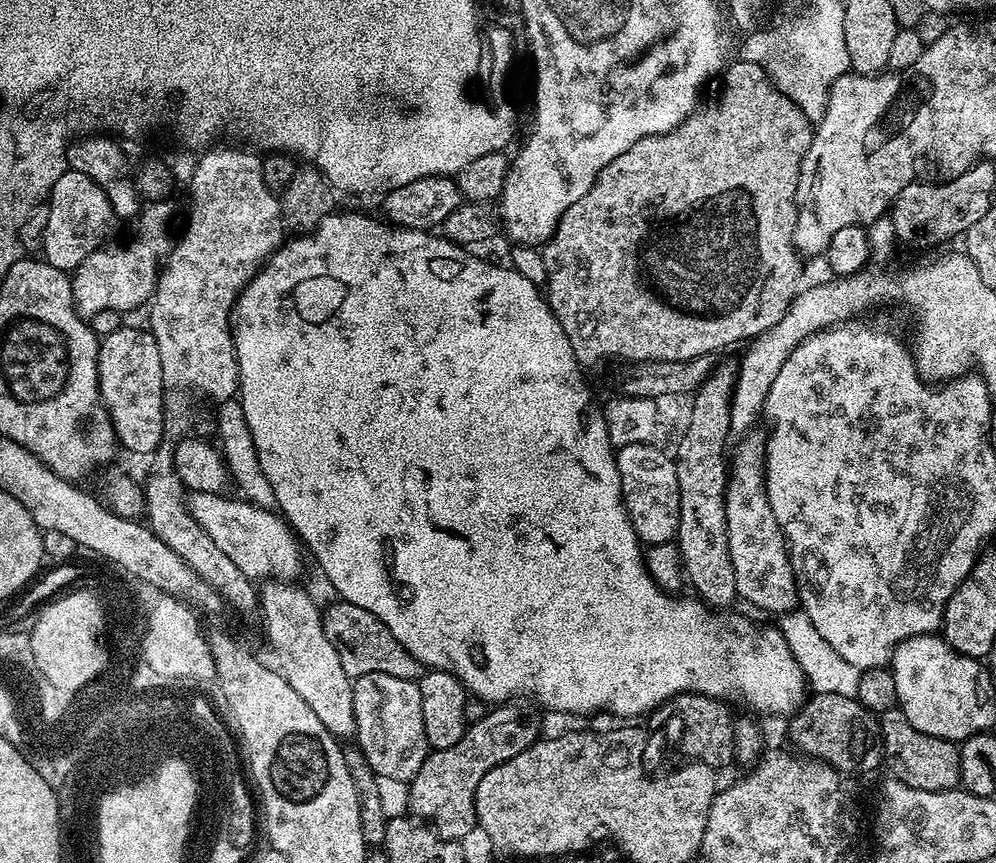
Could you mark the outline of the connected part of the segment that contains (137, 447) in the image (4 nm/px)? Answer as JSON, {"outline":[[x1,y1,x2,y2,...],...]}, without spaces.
{"outline":[[121,326,114,334,100,340,98,372,100,397,112,419,119,447,136,456,151,457,165,443,164,430,164,383,162,382,162,358,158,358,158,342,152,333,140,328]]}

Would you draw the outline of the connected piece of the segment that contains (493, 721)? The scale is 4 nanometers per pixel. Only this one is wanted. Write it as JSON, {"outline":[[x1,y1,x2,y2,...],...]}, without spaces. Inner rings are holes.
{"outline":[[503,704,489,709,482,719,465,729,454,746,433,749,418,774,409,781,409,811,421,821,438,824,437,829,445,840,460,842,475,831,478,783,494,766,509,761,539,739,535,716,516,706]]}

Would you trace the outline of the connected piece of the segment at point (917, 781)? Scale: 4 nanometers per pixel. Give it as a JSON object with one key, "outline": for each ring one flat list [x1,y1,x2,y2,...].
{"outline":[[898,706,879,713,878,719,884,739,884,764,895,779,911,788,931,792,945,792,960,784,960,750,953,741,922,734]]}

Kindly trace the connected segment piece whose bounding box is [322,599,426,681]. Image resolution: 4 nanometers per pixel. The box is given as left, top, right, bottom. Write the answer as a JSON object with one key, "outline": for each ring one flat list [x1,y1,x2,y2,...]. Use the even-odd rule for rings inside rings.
{"outline":[[337,599,323,609,324,633,326,638,338,650,338,662,342,662,342,670,353,678,362,674,394,674,394,678,406,678,407,680,419,681,426,669,410,650,406,650,390,634,390,630,376,617,370,614,370,610,362,610,362,606,354,606,350,602]]}

